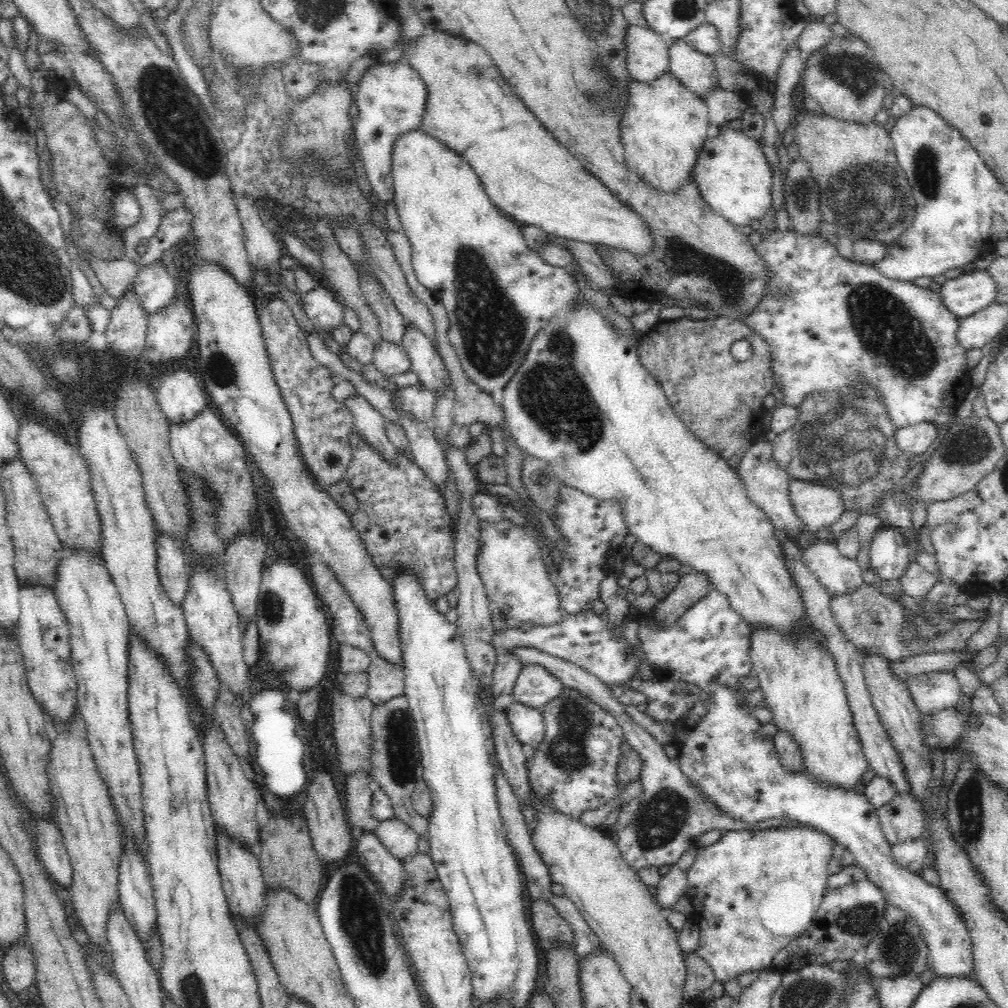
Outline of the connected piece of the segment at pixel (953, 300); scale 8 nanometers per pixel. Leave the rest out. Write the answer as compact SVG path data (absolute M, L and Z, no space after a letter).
M966 269L938 290L944 306L959 319L990 307L996 300L996 283L987 270Z

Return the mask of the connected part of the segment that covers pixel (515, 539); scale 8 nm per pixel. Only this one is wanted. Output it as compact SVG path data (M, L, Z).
M505 517L497 521L479 521L480 548L476 566L488 598L512 624L531 622L534 625L559 623L564 614L558 591L540 557L532 531L513 524Z

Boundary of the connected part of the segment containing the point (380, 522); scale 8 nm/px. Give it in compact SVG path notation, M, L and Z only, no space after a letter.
M354 428L350 431L349 443L351 460L342 479L350 483L358 499L358 509L350 520L360 533L366 550L372 555L372 561L379 568L395 563L411 572L431 602L447 595L457 585L452 530L458 524L458 518L452 522L442 491L426 477L419 465L402 453L397 454L395 461L384 459L384 455Z

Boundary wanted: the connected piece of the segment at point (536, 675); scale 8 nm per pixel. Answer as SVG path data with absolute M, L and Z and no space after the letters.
M523 663L520 678L515 682L512 694L516 702L540 710L552 698L560 696L564 689L564 683L545 666Z

